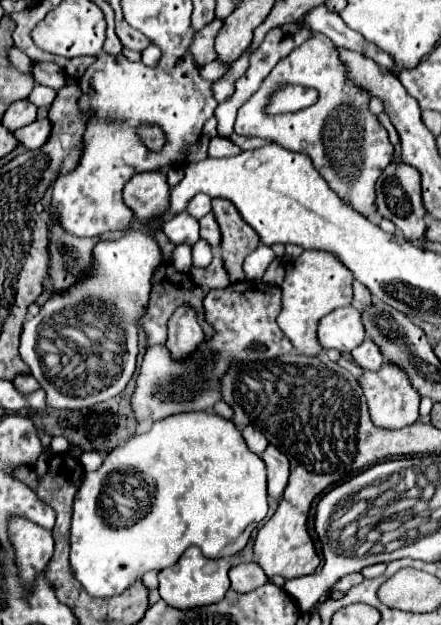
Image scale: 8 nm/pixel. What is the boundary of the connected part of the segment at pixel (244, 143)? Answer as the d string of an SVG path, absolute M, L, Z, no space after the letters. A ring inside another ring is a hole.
M233 134L229 140L231 140L233 144L237 144L241 150L251 150L251 148L259 148L259 146L265 146L265 144L267 144L267 142L261 140L261 138L241 138L241 136L237 136L237 134Z

